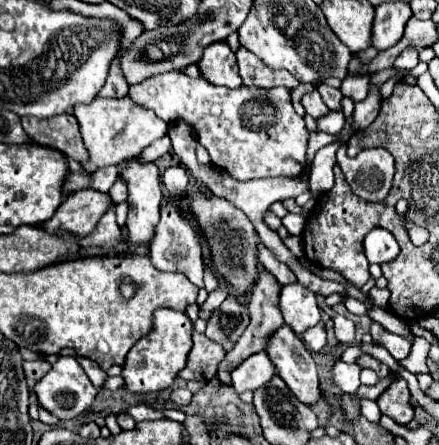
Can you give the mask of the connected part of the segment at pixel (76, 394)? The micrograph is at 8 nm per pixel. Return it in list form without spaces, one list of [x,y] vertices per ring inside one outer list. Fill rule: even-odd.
[[[59,357],[51,371],[35,383],[37,401],[59,419],[73,419],[87,411],[97,395],[75,357]]]

